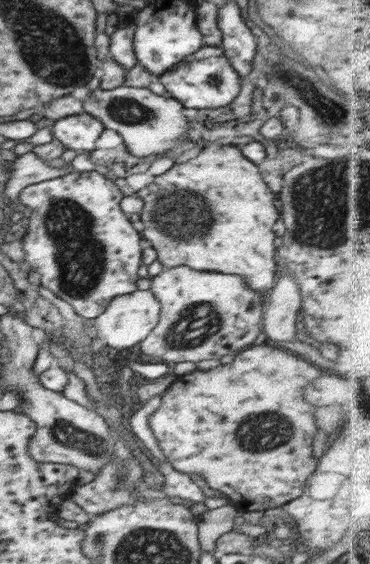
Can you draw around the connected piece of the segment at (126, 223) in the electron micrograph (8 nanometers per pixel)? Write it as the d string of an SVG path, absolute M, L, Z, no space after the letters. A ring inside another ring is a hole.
M73 171L65 176L26 186L19 202L32 209L27 219L27 234L22 238L25 262L39 276L41 286L70 304L85 318L97 318L111 300L137 291L138 270L142 264L141 234L133 228L128 215L121 210L123 192L112 178L97 171Z

